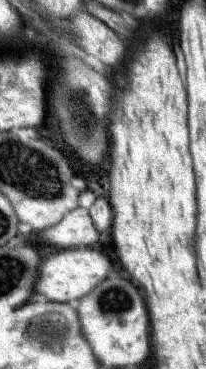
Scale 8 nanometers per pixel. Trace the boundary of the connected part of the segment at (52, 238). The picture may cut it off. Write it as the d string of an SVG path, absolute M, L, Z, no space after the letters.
M81 207L64 216L64 219L52 228L34 235L34 239L38 239L38 235L40 239L46 239L50 245L56 245L58 249L64 250L92 247L102 237L90 211Z

